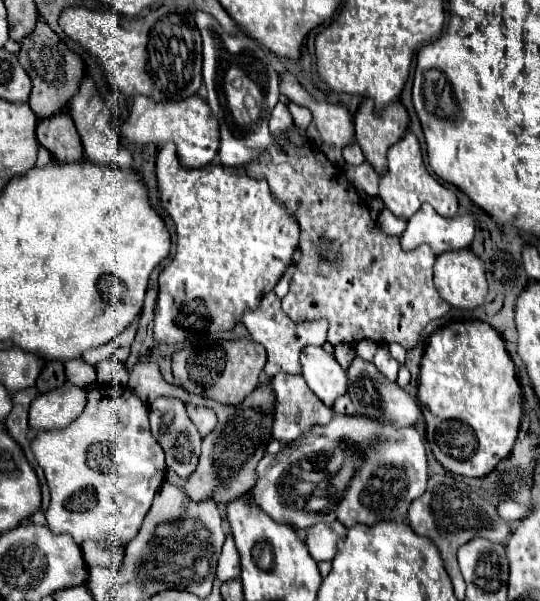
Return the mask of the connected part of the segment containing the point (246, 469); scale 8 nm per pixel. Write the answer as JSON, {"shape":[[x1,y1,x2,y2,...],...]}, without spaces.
{"shape":[[261,383,243,403,229,407,229,405,219,405,219,403,209,403,217,417,219,423,217,427,203,437,201,445,201,455,199,455,199,465,197,469,183,481,175,473,167,473,173,483,185,489,185,493,193,501,201,499,215,499,215,503,229,503,237,499,239,495,245,495,251,491,255,485,255,463,263,457,269,441,271,441,271,423,275,417,275,395,271,395,271,385]]}

